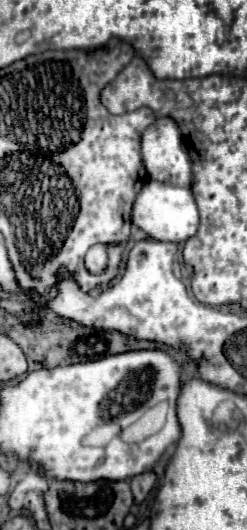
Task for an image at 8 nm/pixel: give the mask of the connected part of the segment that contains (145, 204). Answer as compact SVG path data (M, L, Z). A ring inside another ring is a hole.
M150 180L136 196L136 202L132 208L132 224L136 224L154 240L174 242L174 244L186 242L198 230L198 208L196 208L192 190Z

